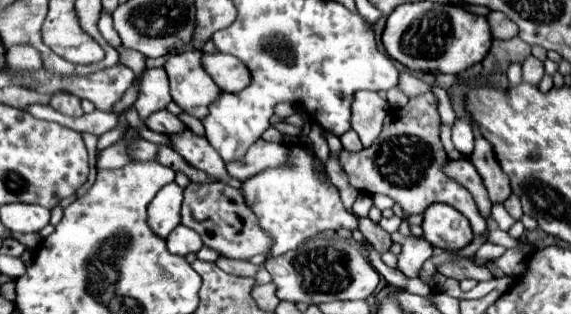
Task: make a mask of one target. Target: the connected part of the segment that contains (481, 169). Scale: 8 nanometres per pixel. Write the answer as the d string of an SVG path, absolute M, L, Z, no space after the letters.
M474 127L474 135L476 135L476 147L474 147L474 153L472 153L470 161L476 167L476 171L480 173L482 181L484 181L484 185L488 189L490 201L492 203L504 203L510 197L508 177L504 175L498 161L494 159L492 145L480 135L478 127Z

